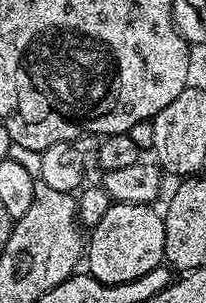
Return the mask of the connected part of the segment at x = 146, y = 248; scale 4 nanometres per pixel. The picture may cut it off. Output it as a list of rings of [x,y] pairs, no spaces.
[[[110,203],[107,214],[92,225],[87,236],[88,275],[104,284],[131,282],[165,259],[165,218],[156,207],[148,204]]]

